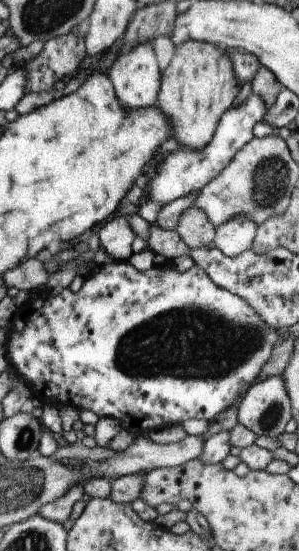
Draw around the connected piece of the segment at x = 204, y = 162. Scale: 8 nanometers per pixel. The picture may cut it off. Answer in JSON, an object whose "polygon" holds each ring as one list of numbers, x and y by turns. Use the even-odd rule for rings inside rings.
{"polygon":[[249,94,239,106,233,106,227,112,223,112,221,120,217,122,217,128,213,132,211,142,205,148,197,150,197,152,195,150,179,150,179,152,169,154,157,166,157,174,153,176,151,184,147,184,149,192,145,188,143,198,147,198,149,202,161,202,161,204,167,206,169,202,175,202,177,198,183,198,183,196,187,196,193,190,201,190,205,184,209,184,233,160,233,156,245,144,249,144,253,140,251,130,253,130,253,126,257,122,263,120,265,112,267,112,265,110,265,102,259,96,255,96,255,94]]}

